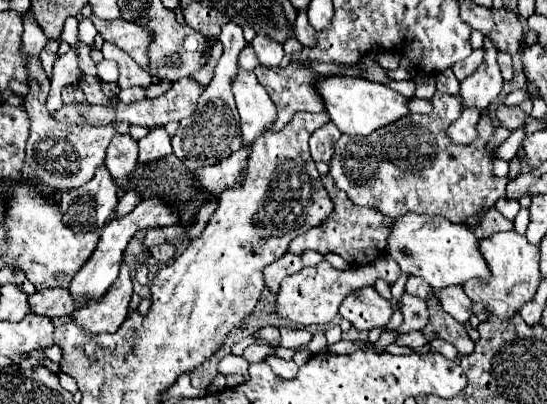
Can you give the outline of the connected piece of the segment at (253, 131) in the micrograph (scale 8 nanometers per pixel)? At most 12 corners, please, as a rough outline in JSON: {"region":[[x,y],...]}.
{"region":[[239,68],[231,90],[243,144],[275,122],[275,104],[253,72]]}

